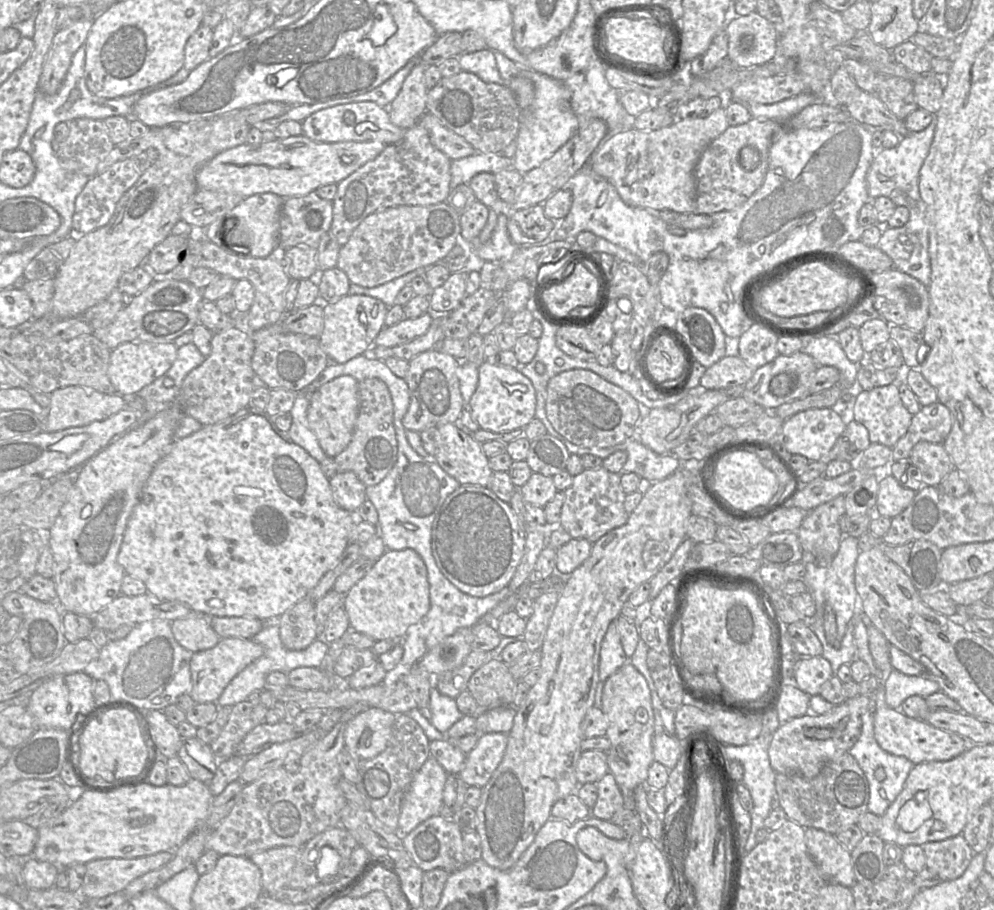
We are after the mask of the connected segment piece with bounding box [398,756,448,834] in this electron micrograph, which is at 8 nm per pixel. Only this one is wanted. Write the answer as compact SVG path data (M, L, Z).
M429 756L413 778L404 795L398 829L410 833L419 824L437 816L443 807L443 791L448 773Z

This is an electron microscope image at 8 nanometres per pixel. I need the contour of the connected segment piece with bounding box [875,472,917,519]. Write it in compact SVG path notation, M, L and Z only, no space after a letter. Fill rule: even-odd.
M887 472L881 476L879 482L875 513L892 519L912 502L916 493L902 486Z

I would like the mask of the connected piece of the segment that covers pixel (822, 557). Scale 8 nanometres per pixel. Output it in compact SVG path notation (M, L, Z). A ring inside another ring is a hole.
M840 495L828 502L825 502L816 508L809 511L803 519L800 527L798 528L797 535L803 549L803 559L799 562L803 562L804 565L807 561L817 561L818 564L829 564L832 558L838 552L843 534L839 528L839 519L845 514L845 499L843 495Z

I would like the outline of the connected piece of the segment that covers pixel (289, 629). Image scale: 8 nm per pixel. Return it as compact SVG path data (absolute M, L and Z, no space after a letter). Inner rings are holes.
M309 597L300 600L277 618L280 640L288 650L303 650L318 638L318 626L315 621L315 601Z

